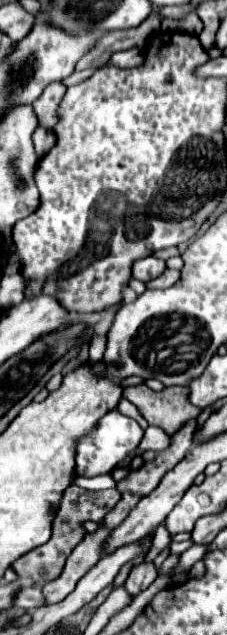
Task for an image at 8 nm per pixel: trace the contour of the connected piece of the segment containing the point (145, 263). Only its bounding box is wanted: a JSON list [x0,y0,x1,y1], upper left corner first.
[132,257,166,283]

